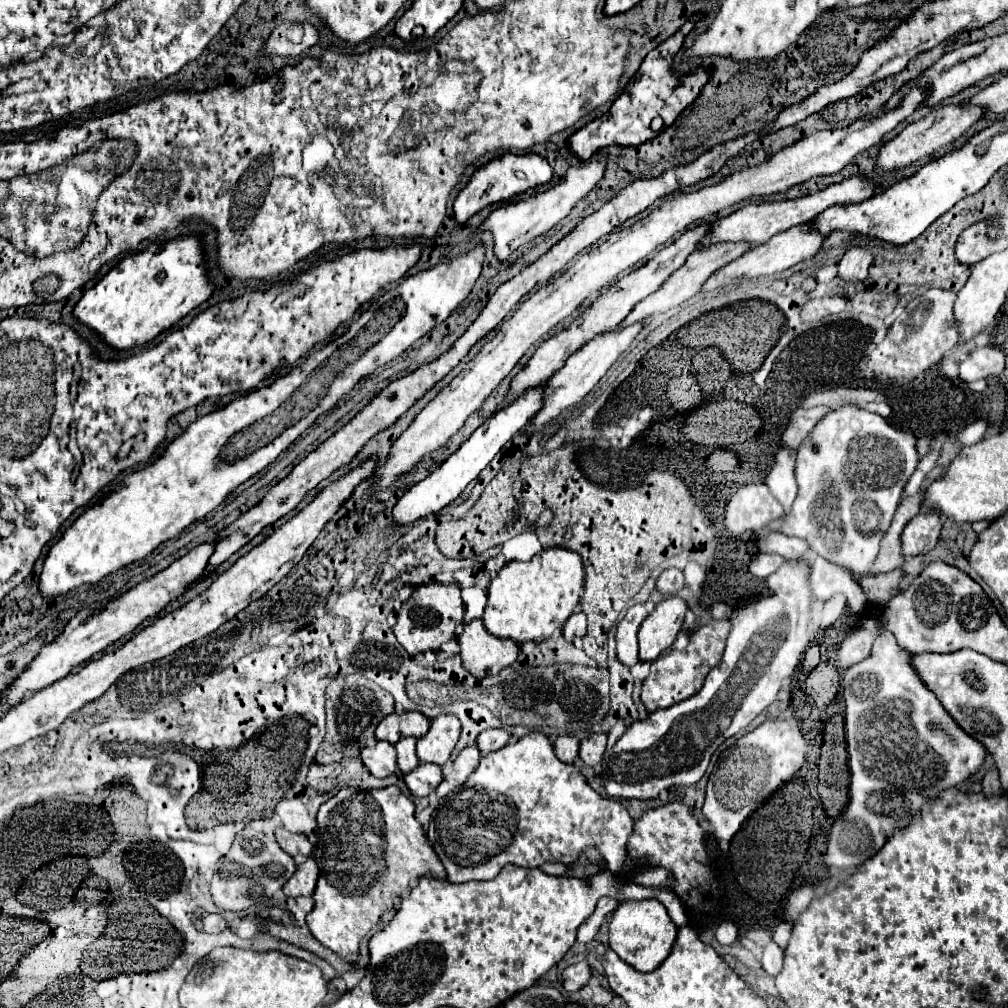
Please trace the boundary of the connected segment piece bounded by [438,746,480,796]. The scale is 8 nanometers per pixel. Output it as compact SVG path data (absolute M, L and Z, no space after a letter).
M466 746L452 762L452 770L442 778L438 786L438 796L446 796L450 790L460 786L470 776L470 772L478 766L478 762L480 762L480 750L476 746Z

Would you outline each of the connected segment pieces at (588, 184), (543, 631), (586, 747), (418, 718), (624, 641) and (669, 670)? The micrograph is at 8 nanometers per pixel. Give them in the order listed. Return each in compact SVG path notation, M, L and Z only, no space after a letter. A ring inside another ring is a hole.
M598 156L592 160L580 162L580 166L570 166L566 172L566 178L560 184L548 188L546 192L516 200L516 202L506 204L506 206L498 206L488 216L488 220L480 226L480 230L492 232L494 252L496 252L498 260L508 260L508 256L512 252L516 252L520 246L530 244L534 238L542 236L544 232L554 228L562 218L566 218L570 214L570 210L574 208L574 204L578 200L582 200L600 182L600 178L604 176L604 170L606 170L606 156Z
M568 548L540 550L526 562L514 560L504 564L488 586L488 602L484 608L484 626L498 638L520 642L546 640L554 630L562 628L578 604L584 578L582 558Z
M592 734L592 736L584 738L580 742L580 758L588 766L596 766L602 760L602 756L604 756L606 740L608 740L608 734Z
M404 712L404 714L388 714L376 728L376 738L386 740L390 744L396 744L398 740L406 736L420 738L424 732L428 732L430 720L422 712Z
M636 604L626 612L626 616L620 620L620 624L616 628L616 658L628 668L638 662L636 634L646 616L648 616L648 612L646 612L644 604Z
M712 620L690 636L690 644L686 646L686 650L670 650L668 654L660 656L660 660L652 664L652 672L644 680L644 686L642 686L642 702L646 710L654 712L658 708L668 708L672 704L682 702L684 698L694 696L702 688L706 674L716 664L720 664L728 632L730 632L728 620Z

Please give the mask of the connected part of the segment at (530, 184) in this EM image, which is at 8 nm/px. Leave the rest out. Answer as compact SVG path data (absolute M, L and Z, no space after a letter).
M502 154L500 158L486 162L472 174L470 182L460 190L460 194L454 200L454 218L458 222L466 222L470 216L480 212L482 208L508 200L514 194L522 194L522 192L536 188L540 184L546 184L550 180L552 180L552 168L546 162L546 158L542 158L540 154L522 154L522 156Z

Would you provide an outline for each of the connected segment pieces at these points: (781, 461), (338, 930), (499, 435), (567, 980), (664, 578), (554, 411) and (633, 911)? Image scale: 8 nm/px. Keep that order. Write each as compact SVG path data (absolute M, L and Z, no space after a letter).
M780 448L774 456L774 462L770 466L770 472L766 476L766 486L770 492L778 498L778 502L784 506L786 512L792 506L796 498L796 480L794 480L794 460L796 450L792 448Z
M344 786L318 810L318 828L316 828L316 852L314 860L320 868L320 878L314 888L312 900L314 908L306 916L306 924L312 936L346 962L354 964L358 956L358 946L362 936L366 936L380 920L384 910L394 908L390 896L392 892L406 890L414 880L422 876L444 878L444 866L440 864L436 852L428 844L420 822L414 818L414 802L400 792L398 786L388 786L380 790L362 790Z
M544 384L534 386L524 390L524 394L520 394L514 402L506 404L504 408L500 408L498 412L492 414L492 418L488 418L482 426L478 426L474 430L474 434L460 446L458 452L454 452L436 472L432 472L428 478L424 478L422 482L418 482L416 486L412 486L402 498L400 502L394 506L394 522L396 524L408 524L414 520L420 520L428 514L436 514L440 512L444 506L448 506L452 500L458 498L458 494L488 466L488 462L500 452L500 448L518 432L522 430L528 420L534 416L536 408L540 408L540 388L544 388Z
M576 962L562 972L562 988L568 992L578 992L590 980L592 972L586 962Z
M676 568L664 570L658 576L658 580L656 580L656 588L662 594L676 594L680 588L684 588L684 574L682 574L682 570L676 570Z
M636 322L626 328L614 328L614 330L602 332L600 336L596 336L596 340L590 340L588 344L584 344L584 348L574 352L566 360L564 368L548 380L548 388L544 394L544 408L532 418L532 430L540 430L548 420L556 420L562 410L576 406L598 384L598 380L608 372L608 368L630 348L632 340L642 328L644 328L644 322Z
M626 900L612 914L608 926L608 946L632 968L640 972L652 972L672 950L676 932L678 928L658 900Z

